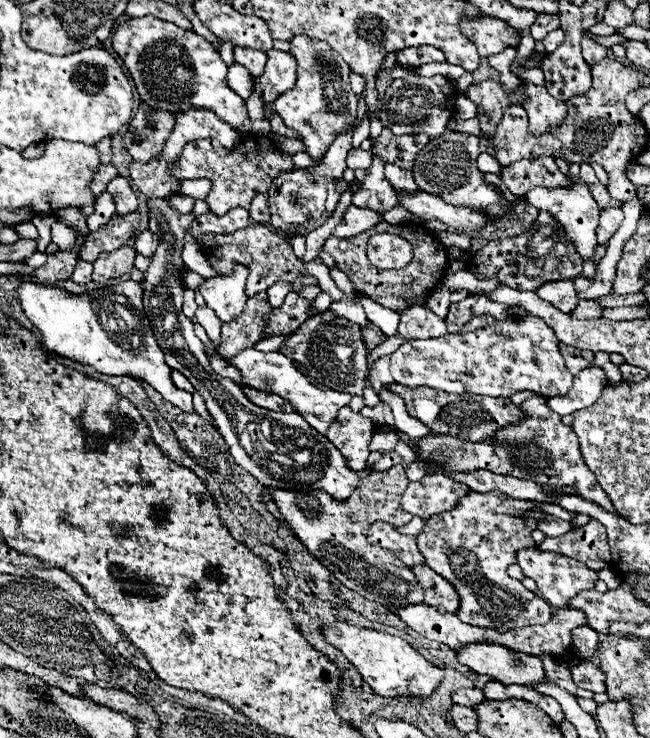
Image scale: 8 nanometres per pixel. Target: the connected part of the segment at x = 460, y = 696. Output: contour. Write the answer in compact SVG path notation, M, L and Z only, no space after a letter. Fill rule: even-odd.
M463 688L453 694L453 702L467 706L467 708L475 708L477 704L485 702L485 694L483 690L477 690L477 688Z

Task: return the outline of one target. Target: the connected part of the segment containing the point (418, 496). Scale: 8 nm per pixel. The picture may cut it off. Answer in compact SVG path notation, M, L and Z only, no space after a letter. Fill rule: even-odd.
M425 474L419 482L411 482L403 492L401 506L423 520L439 514L443 510L451 510L453 504L459 502L461 496L469 492L469 486L455 482L445 474Z

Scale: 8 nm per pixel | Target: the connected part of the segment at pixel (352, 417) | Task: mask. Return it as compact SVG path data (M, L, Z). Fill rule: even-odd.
M349 406L339 410L339 416L327 430L327 438L345 456L349 468L361 472L369 454L369 440L375 432L375 424L363 414L353 414Z

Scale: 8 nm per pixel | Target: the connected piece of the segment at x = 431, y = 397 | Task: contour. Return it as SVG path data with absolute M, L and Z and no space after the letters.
M397 382L389 384L387 388L395 392L397 396L401 396L405 400L407 412L419 422L423 422L431 432L453 434L453 436L461 436L471 442L491 440L493 432L523 418L523 412L509 398L489 398L489 396L475 396L475 394L455 396L447 392L437 392L435 388L415 388L413 390Z

